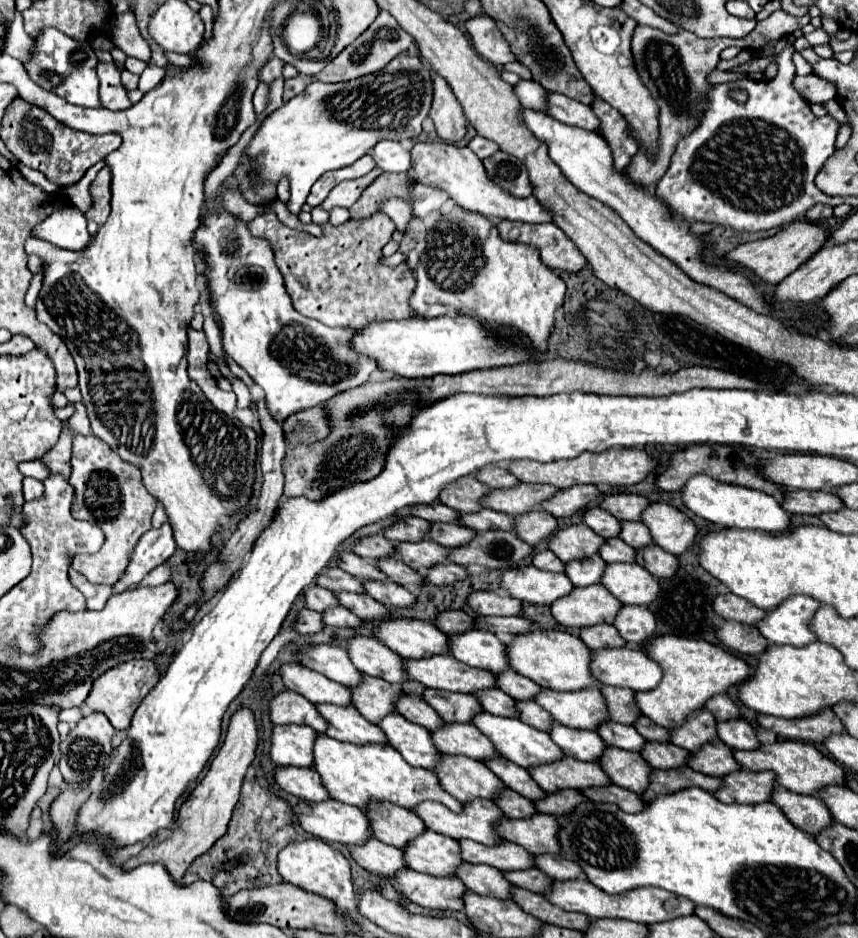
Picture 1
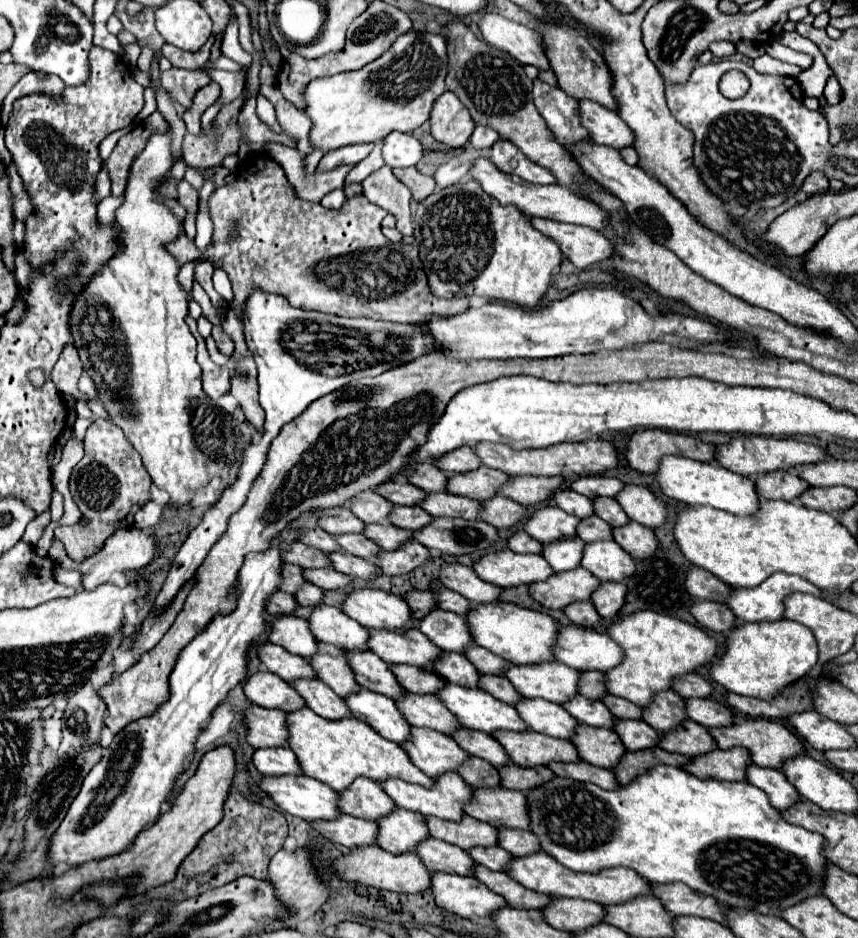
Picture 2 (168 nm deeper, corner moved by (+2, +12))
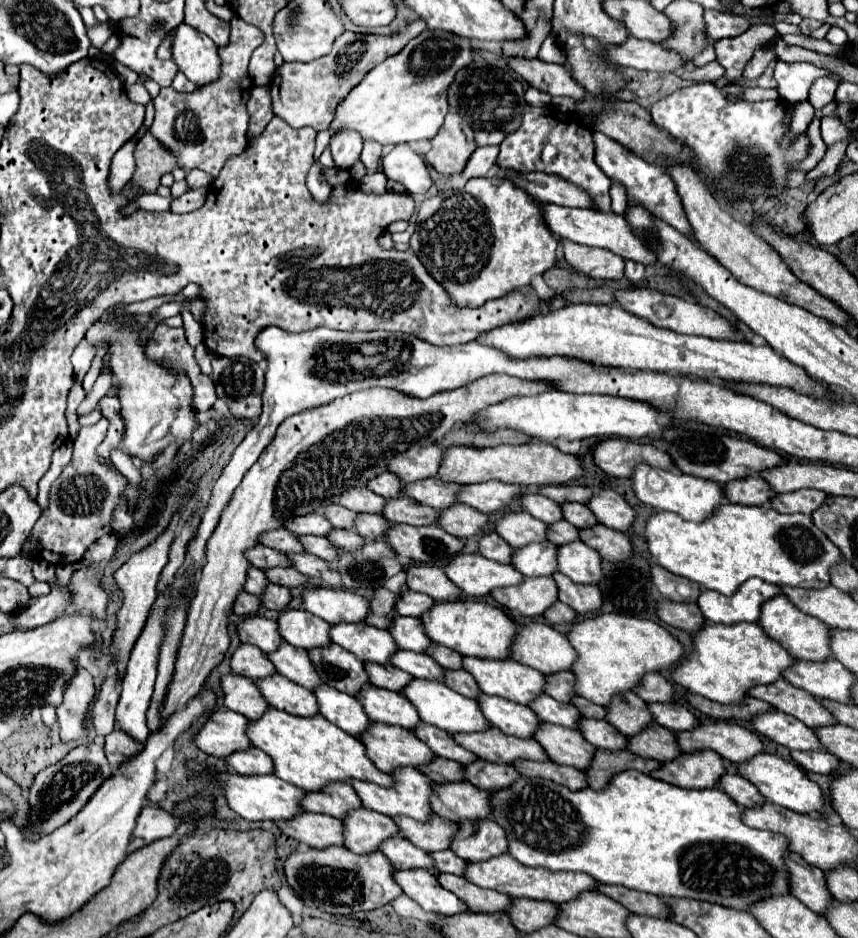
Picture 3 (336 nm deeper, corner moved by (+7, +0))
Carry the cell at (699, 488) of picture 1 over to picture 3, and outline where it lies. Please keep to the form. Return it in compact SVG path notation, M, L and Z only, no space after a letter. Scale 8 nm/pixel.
M638 464L634 468L634 472L632 472L632 490L634 490L634 494L640 502L650 504L656 510L676 512L684 520L692 520L692 522L706 520L714 512L714 508L718 508L720 502L724 500L722 486L716 484L716 482L708 482L704 478L688 476L688 474L682 474L682 472L676 472L676 470L652 468L648 464Z

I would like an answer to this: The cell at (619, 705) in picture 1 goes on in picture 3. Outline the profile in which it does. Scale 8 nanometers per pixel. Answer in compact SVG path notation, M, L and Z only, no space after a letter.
M554 672L546 676L544 692L548 692L552 698L560 702L570 702L570 698L574 696L572 684L574 684L574 676L570 672Z

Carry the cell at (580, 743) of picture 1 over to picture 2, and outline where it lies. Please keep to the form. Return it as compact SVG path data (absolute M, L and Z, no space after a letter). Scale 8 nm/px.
M521 700L515 708L533 732L563 740L571 740L577 732L579 722L559 704L547 700Z

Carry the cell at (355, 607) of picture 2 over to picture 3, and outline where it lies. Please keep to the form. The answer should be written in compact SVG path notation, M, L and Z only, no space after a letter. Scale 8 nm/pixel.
M304 588L302 606L328 624L362 622L368 614L366 598L340 588Z

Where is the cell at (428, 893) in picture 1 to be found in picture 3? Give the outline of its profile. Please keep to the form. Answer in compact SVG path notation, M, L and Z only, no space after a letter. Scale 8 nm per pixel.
M344 846L330 848L302 848L292 852L284 860L284 874L290 888L310 906L316 906L322 912L348 916L362 910L374 910L390 900L398 898L400 886L392 880L394 868L388 866L388 858L382 852L354 854Z

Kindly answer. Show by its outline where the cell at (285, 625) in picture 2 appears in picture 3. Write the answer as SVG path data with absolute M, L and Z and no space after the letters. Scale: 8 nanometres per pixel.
M264 616L244 618L242 622L236 624L236 632L238 632L240 642L258 646L262 652L274 652L278 648L278 644L282 642L276 622L268 620Z

